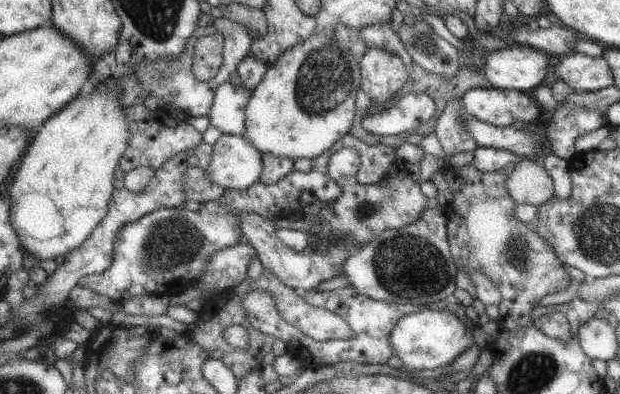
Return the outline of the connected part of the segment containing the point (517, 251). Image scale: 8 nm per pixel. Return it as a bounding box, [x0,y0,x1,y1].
[442,162,572,331]

